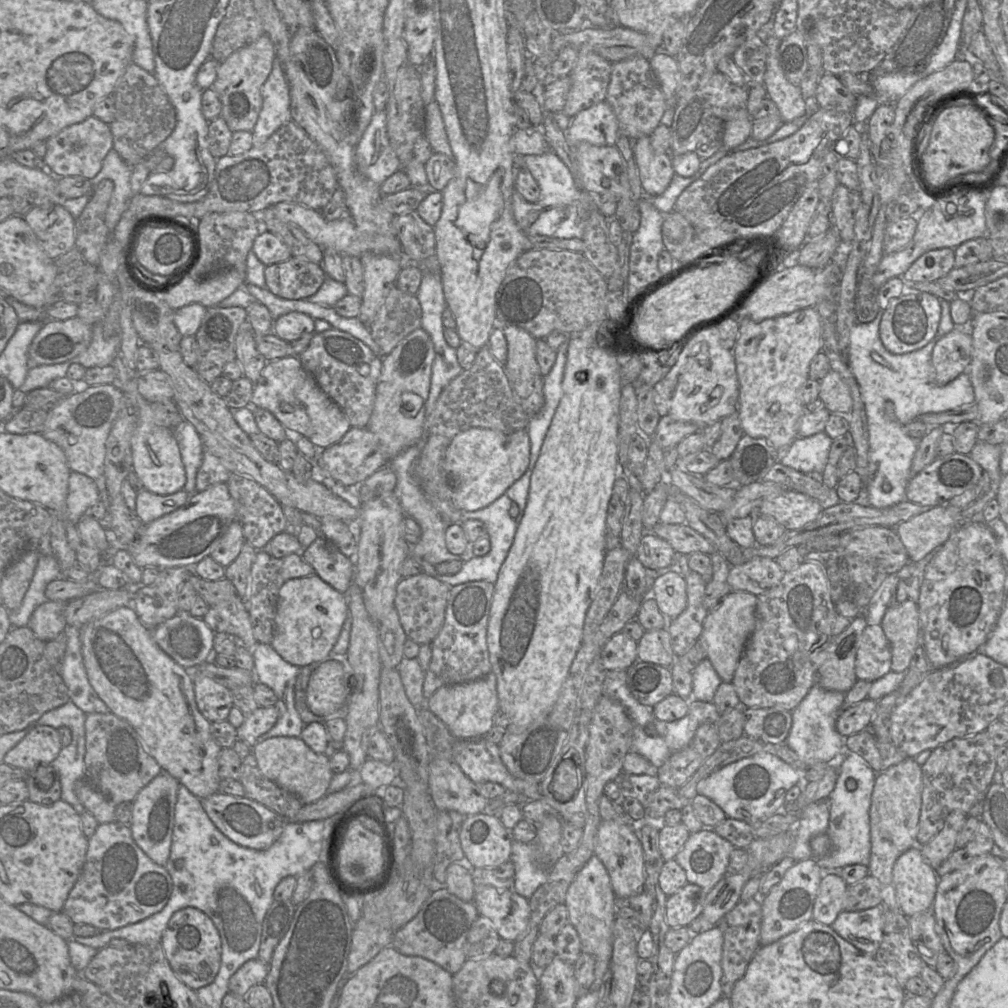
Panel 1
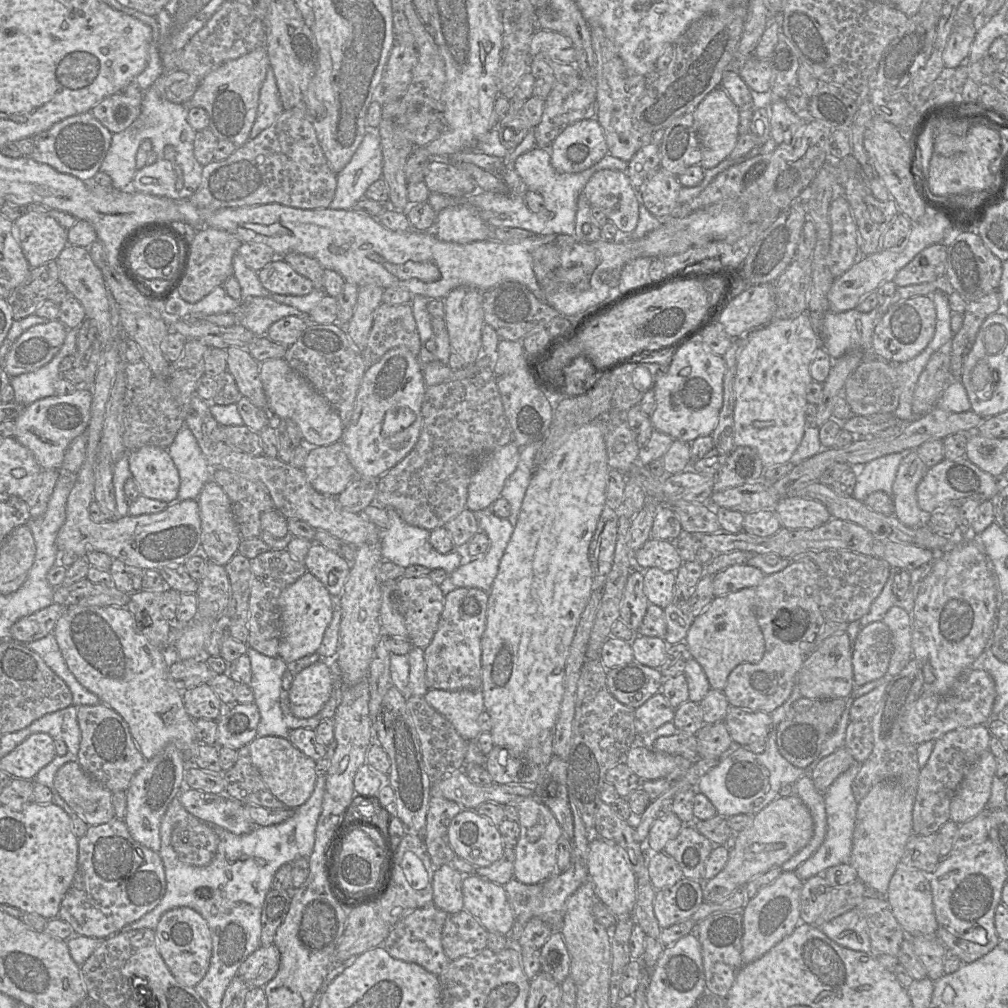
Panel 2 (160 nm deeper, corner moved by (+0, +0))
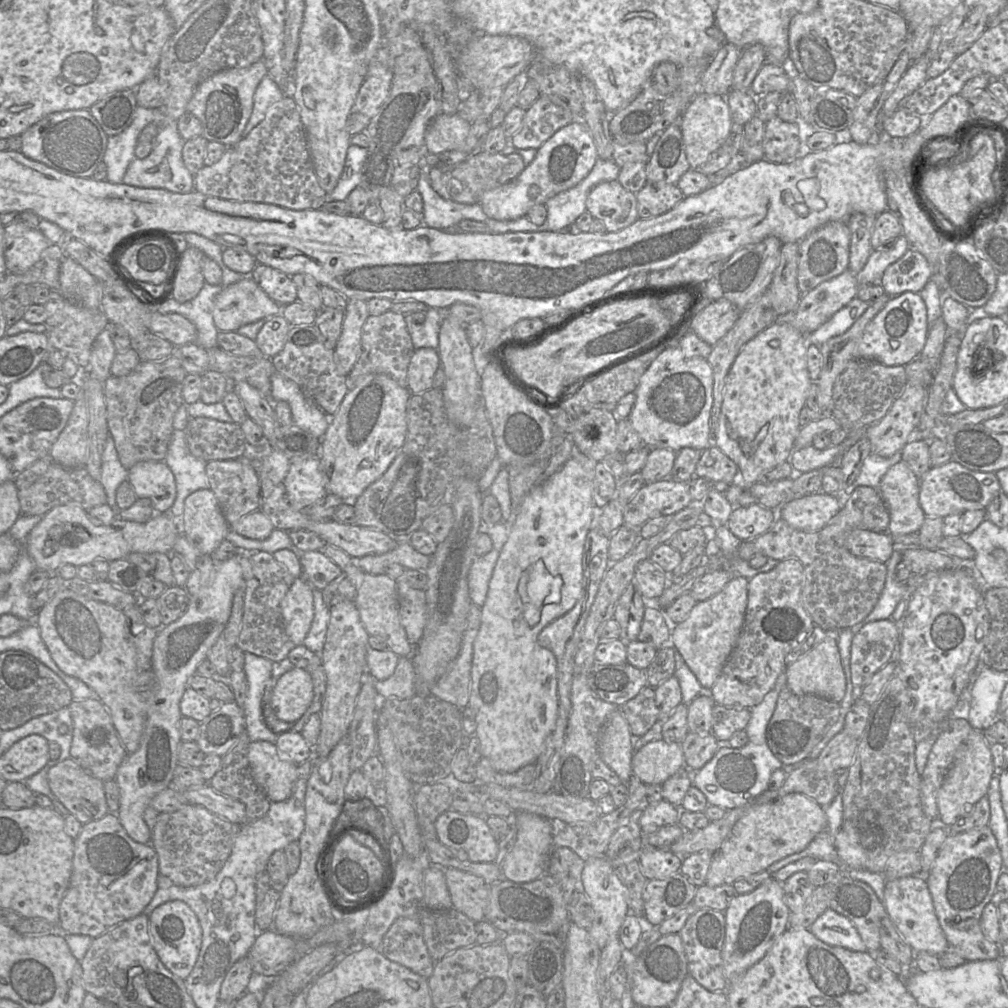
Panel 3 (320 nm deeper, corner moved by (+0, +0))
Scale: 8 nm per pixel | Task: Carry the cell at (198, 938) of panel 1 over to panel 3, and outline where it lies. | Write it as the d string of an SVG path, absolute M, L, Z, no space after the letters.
M174 900L161 904L148 916L152 945L163 965L178 978L185 980L197 961L202 929L197 916L183 901Z

